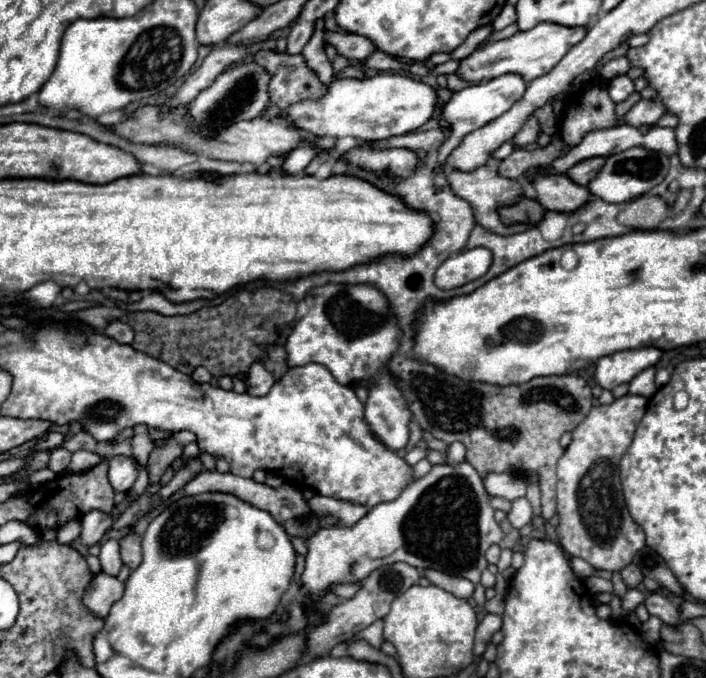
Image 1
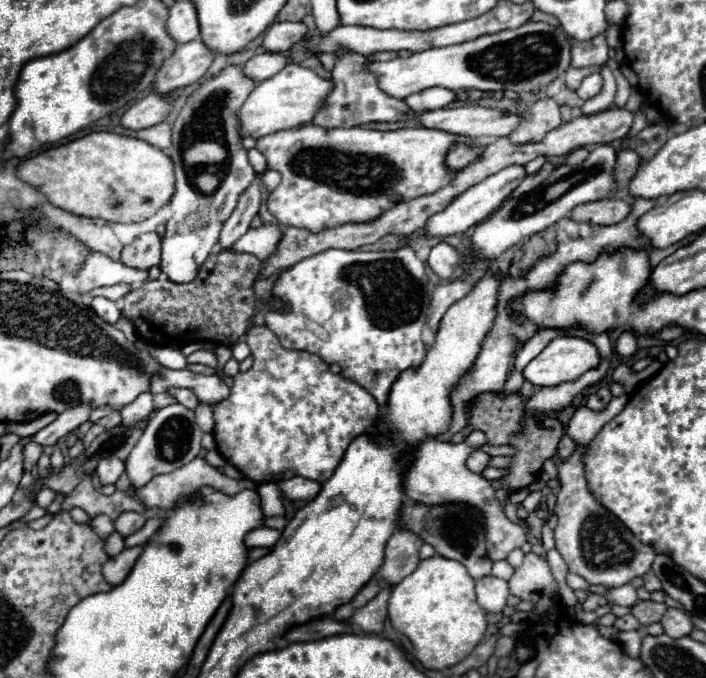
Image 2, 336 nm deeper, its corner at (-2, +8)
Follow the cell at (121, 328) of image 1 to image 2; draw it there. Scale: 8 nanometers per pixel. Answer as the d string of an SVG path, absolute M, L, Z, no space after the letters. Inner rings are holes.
M94 298L94 300L92 300L92 308L94 308L94 312L96 312L102 320L106 320L108 324L116 324L118 318L120 318L120 308L118 308L118 304L112 302L112 300Z

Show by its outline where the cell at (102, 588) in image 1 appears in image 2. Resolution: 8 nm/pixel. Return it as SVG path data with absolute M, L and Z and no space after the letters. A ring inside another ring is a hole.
M136 546L136 548L124 548L118 556L110 558L102 566L102 574L104 574L106 582L112 586L120 584L130 574L130 570L132 570L132 566L140 554L142 554L142 546Z

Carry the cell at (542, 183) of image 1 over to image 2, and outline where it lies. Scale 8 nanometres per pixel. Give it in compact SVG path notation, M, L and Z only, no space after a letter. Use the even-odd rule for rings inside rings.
M604 198L596 202L586 202L576 206L570 212L570 218L576 222L588 222L598 226L610 226L624 220L630 212L630 204L626 200L618 198Z

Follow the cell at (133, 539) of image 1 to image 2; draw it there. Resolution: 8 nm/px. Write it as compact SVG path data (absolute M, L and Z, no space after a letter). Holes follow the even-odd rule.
M124 512L124 514L120 514L118 520L114 522L114 528L116 528L116 532L118 532L122 538L126 538L126 536L138 532L138 530L144 526L144 522L146 522L146 516L144 516L144 514Z

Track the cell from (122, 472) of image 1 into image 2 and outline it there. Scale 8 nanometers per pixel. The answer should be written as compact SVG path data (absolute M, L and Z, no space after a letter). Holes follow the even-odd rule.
M108 456L106 460L100 460L96 474L100 478L100 484L114 484L124 474L124 462L116 456Z

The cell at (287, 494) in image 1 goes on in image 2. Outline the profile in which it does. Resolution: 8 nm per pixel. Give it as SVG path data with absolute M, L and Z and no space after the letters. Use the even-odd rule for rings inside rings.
M194 458L190 464L186 464L186 468L178 468L170 474L162 474L162 476L154 476L154 480L150 480L150 484L146 484L146 488L136 488L136 496L138 500L142 500L146 504L146 508L164 508L164 510L172 510L176 506L176 500L180 496L192 496L198 492L198 488L202 486L212 486L214 490L220 490L228 496L234 496L242 490L256 490L258 484L248 480L248 478L228 478L222 470L210 466L204 458Z

